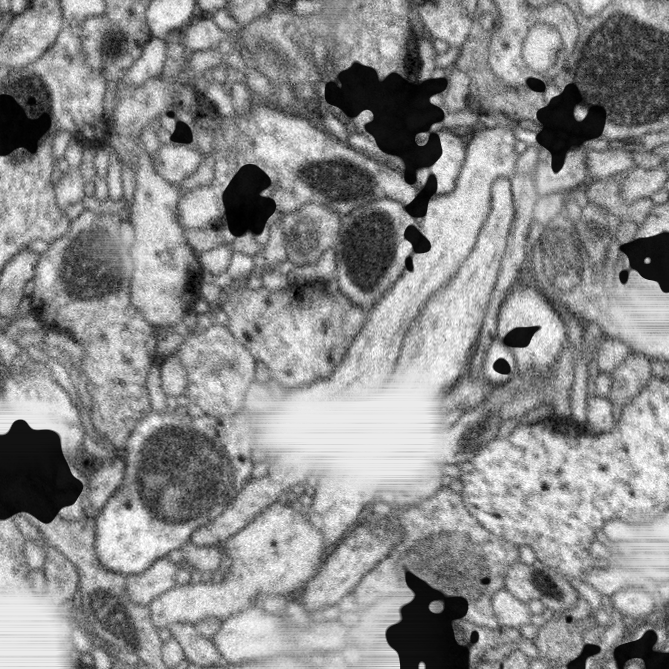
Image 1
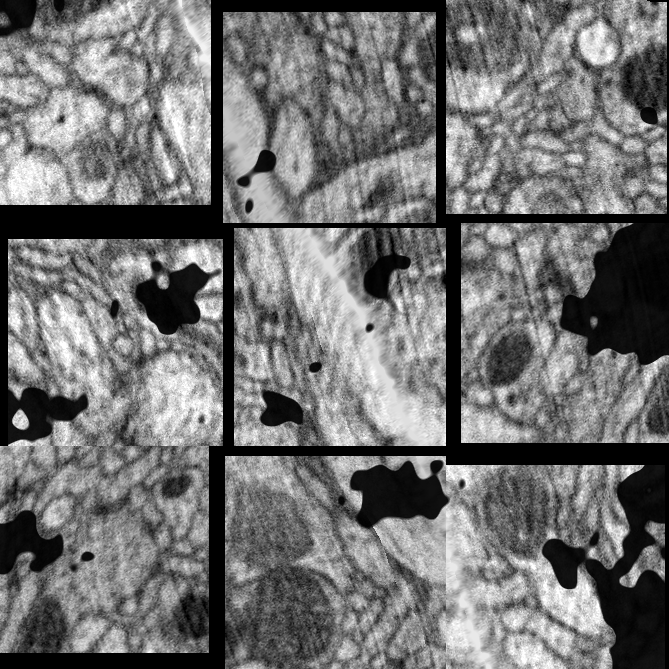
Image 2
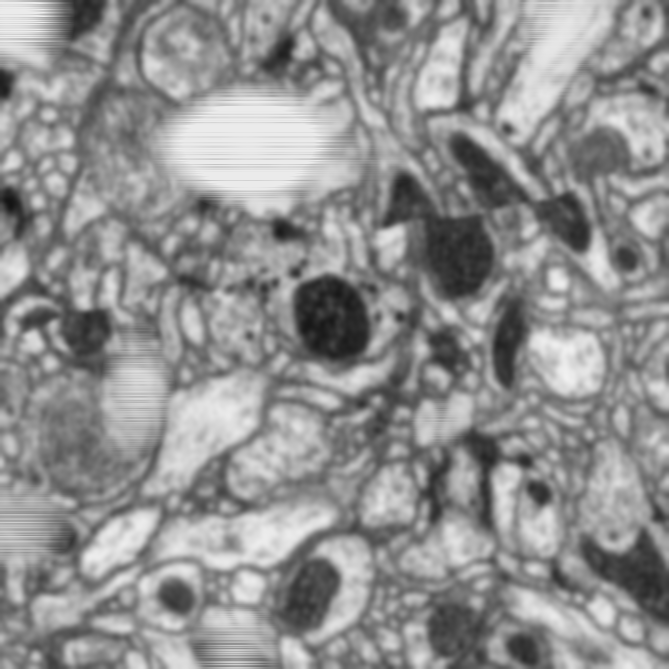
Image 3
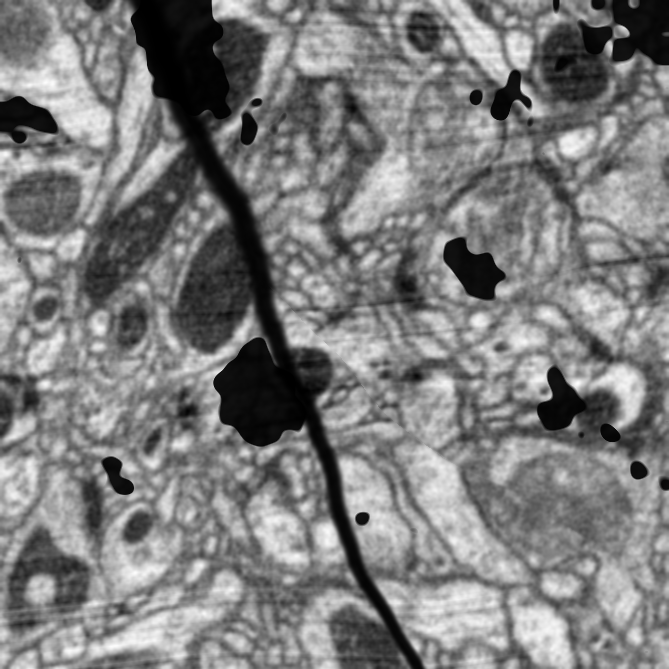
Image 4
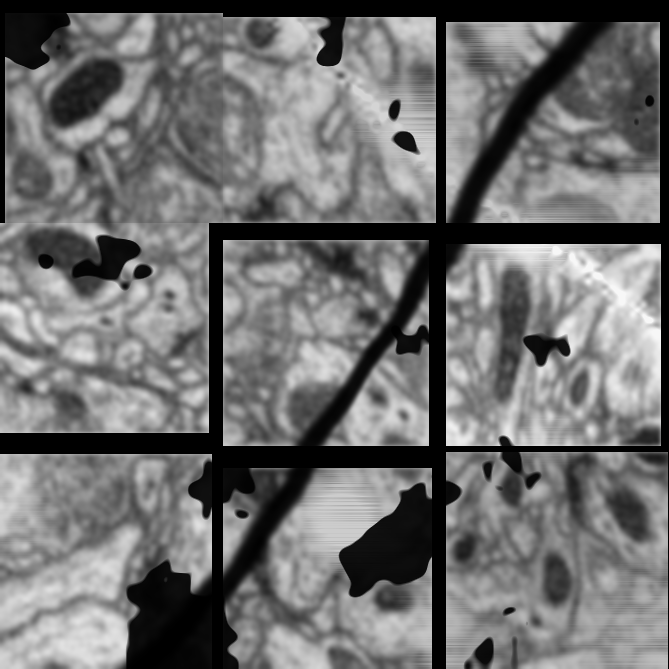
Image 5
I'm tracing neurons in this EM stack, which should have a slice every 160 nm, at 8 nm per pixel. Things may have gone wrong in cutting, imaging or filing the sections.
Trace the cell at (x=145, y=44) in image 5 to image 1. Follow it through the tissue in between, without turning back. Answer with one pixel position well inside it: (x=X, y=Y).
(x=173, y=12)

